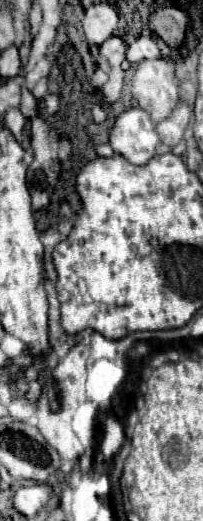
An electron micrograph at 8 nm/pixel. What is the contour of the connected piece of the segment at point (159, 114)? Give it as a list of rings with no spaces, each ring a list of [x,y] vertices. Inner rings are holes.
[[[170,58],[142,60],[132,78],[132,92],[154,124],[164,120],[180,100],[174,62]]]

